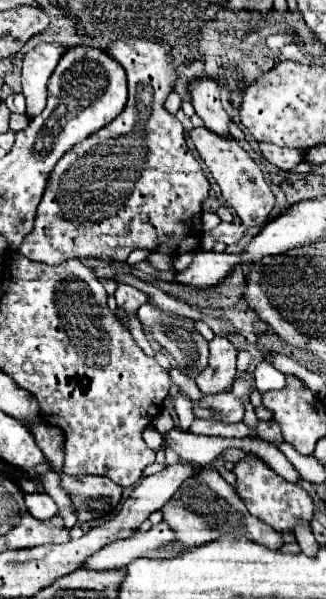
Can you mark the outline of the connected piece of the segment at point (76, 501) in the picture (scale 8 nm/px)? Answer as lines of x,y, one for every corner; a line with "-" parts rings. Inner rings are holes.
60,472
58,476
62,482
62,488
66,488
72,498
72,504
78,512
78,522
104,518
120,502
122,488
114,484
110,478
102,478
102,476
76,478

